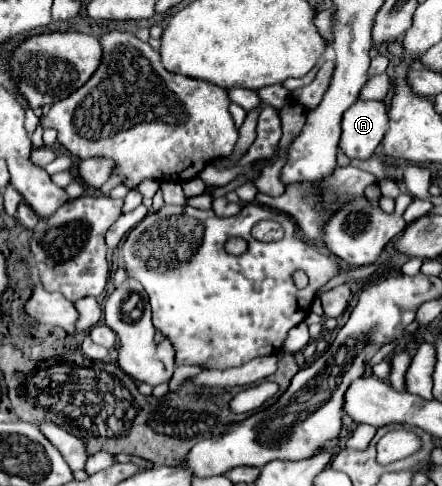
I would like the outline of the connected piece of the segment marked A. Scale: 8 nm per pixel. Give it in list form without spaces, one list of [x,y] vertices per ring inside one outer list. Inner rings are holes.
[[[357,100],[343,114],[339,148],[349,158],[369,158],[389,128],[387,106],[381,100]]]

